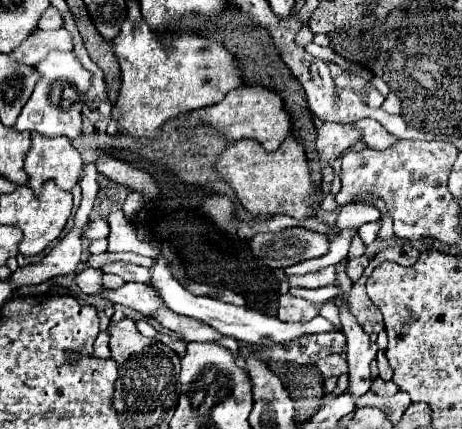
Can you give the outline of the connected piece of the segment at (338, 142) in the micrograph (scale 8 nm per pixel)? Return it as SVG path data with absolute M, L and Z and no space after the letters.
M323 123L317 129L317 151L321 157L325 183L333 181L331 163L359 139L361 139L359 129L355 129L351 123Z

